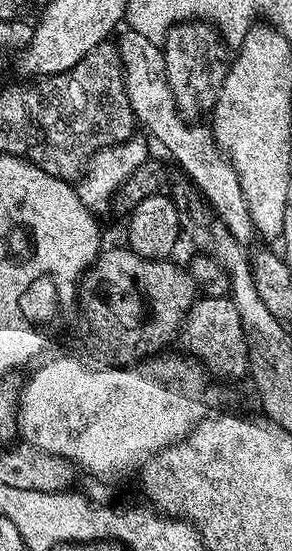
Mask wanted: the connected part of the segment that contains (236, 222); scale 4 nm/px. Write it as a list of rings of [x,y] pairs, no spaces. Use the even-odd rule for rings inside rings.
[[[125,29],[120,32],[121,39],[116,40],[117,51],[121,55],[121,68],[125,74],[125,88],[127,89],[127,101],[131,101],[133,118],[138,124],[141,123],[165,146],[165,151],[175,159],[179,166],[185,170],[186,175],[201,190],[206,201],[213,206],[216,218],[230,231],[231,234],[242,244],[248,244],[249,238],[254,238],[253,218],[249,212],[247,201],[243,197],[243,189],[239,185],[239,177],[235,173],[232,163],[225,157],[225,152],[215,141],[212,126],[197,121],[190,125],[185,116],[177,112],[175,97],[171,93],[171,85],[167,81],[167,69],[165,68],[165,52],[158,44],[152,43],[142,34]]]

